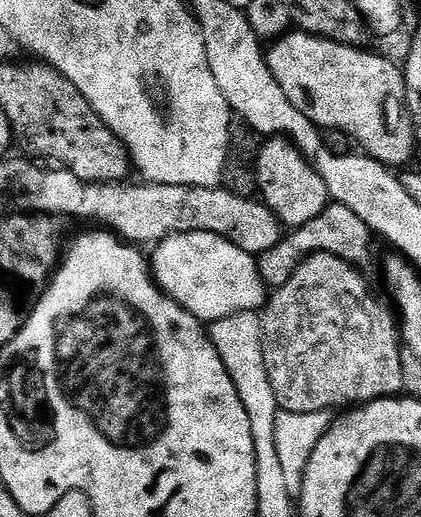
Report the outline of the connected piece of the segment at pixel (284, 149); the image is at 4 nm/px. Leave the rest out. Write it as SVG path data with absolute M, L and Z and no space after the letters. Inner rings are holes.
M284 136L267 139L259 147L256 158L257 195L276 214L276 218L287 229L293 230L312 222L331 203L328 186L315 170L313 163L297 146Z

